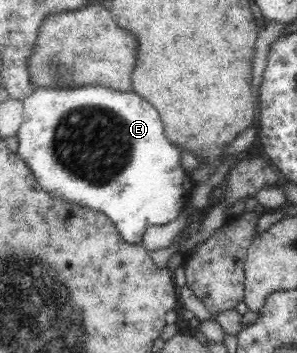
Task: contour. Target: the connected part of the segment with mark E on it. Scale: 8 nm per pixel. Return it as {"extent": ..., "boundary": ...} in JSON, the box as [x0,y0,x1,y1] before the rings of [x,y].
{"extent":[18,84,195,244],"boundary":[[[89,84],[84,86],[62,87],[33,87],[33,93],[23,100],[22,122],[18,129],[18,154],[23,158],[23,161],[33,176],[37,178],[37,182],[41,184],[43,190],[47,190],[49,194],[53,194],[55,198],[63,198],[65,202],[73,202],[79,206],[89,206],[97,212],[107,215],[107,218],[115,224],[117,233],[121,234],[121,238],[129,244],[142,243],[142,237],[145,229],[149,226],[160,226],[173,221],[179,217],[179,213],[186,207],[190,201],[191,190],[195,186],[195,181],[187,174],[181,167],[181,148],[173,143],[169,143],[165,139],[163,133],[163,125],[159,119],[157,109],[147,103],[145,99],[141,99],[139,95],[131,93],[123,93],[115,91],[113,88],[105,86],[91,86]]]}

